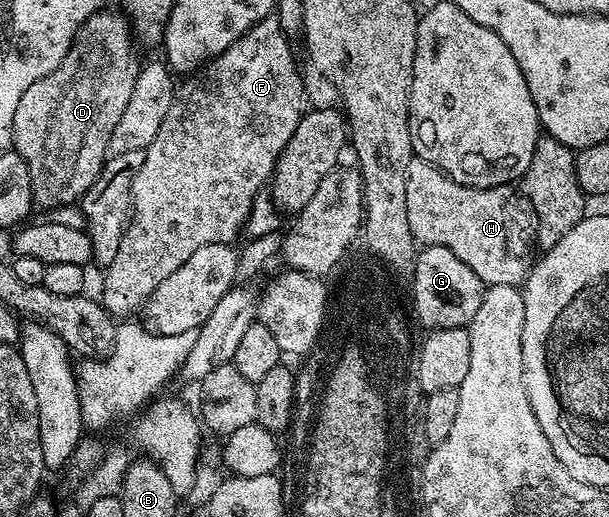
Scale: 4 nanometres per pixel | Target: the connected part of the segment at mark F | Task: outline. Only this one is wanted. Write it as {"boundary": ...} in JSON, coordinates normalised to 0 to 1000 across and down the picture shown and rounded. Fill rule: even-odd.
{"boundary":[[[442,31],[427,41],[420,50],[411,52],[404,64],[371,101],[365,101],[358,110],[350,112],[327,139],[317,141],[307,155],[297,157],[292,166],[292,180],[286,191],[287,203],[279,217],[273,217],[273,232],[266,232],[266,248],[259,248],[259,263],[243,280],[236,292],[236,315],[233,325],[220,340],[217,358],[217,412],[213,427],[204,455],[200,472],[194,472],[194,495],[169,524],[171,530],[171,573],[167,586],[177,605],[192,617],[204,619],[235,594],[236,584],[273,542],[273,534],[281,534],[291,518],[299,518],[325,480],[338,480],[338,472],[376,472],[386,470],[386,460],[397,453],[412,414],[420,377],[435,366],[437,354],[445,346],[448,329],[453,327],[453,311],[463,294],[463,286],[483,263],[483,248],[489,248],[494,221],[501,219],[499,205],[499,151],[493,145],[493,135],[486,130],[486,104],[479,99],[475,68],[468,66],[460,52],[460,43],[452,31]]]}

